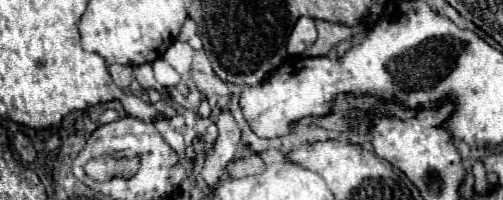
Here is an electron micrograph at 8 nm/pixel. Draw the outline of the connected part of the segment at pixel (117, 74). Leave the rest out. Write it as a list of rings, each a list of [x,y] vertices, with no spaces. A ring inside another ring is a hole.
[[[113,64],[113,66],[109,66],[109,74],[111,74],[113,82],[115,82],[121,90],[129,90],[129,84],[131,84],[131,80],[133,80],[133,76],[131,76],[131,66]]]

